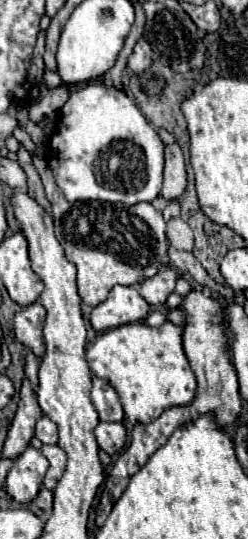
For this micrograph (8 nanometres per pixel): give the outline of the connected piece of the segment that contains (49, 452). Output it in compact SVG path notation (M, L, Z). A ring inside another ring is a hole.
M44 445L40 451L42 451L42 455L48 459L48 463L50 463L50 467L48 467L48 471L46 471L46 477L44 477L44 487L52 491L52 489L56 487L58 479L60 479L62 473L64 473L66 453L64 453L58 445Z

